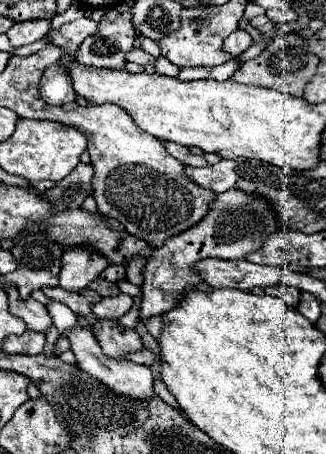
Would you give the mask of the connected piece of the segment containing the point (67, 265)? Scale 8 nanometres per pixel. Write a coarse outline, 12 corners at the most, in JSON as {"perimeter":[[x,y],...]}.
{"perimeter":[[89,247],[63,251],[59,285],[85,289],[109,265]]}

